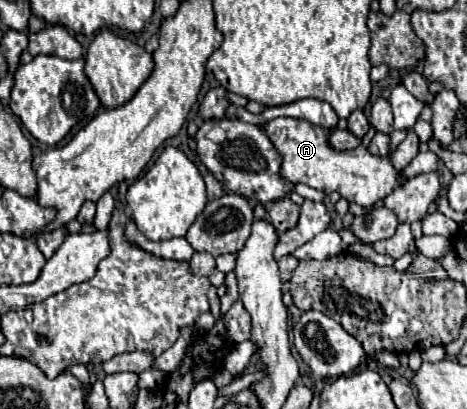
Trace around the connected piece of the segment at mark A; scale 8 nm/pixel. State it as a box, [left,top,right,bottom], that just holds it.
[264,118,406,208]

